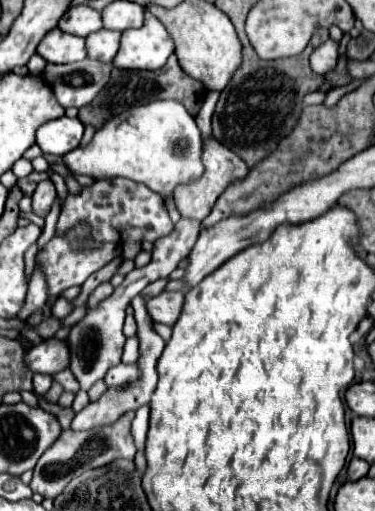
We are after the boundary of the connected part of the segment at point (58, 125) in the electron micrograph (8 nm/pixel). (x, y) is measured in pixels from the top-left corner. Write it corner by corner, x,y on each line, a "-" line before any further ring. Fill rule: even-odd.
64,115
44,123
36,133
36,143
42,149
42,153
62,157
80,145
82,133
84,125
78,119
70,119

